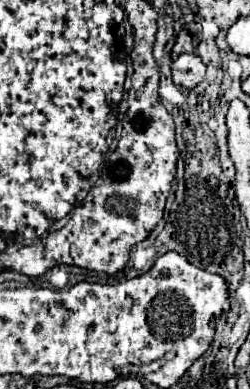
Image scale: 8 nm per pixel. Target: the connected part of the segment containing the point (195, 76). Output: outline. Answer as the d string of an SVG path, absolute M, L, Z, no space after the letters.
M185 53L175 59L175 63L171 65L171 71L173 71L175 85L179 85L183 89L193 89L205 77L205 63L201 61L199 55Z

